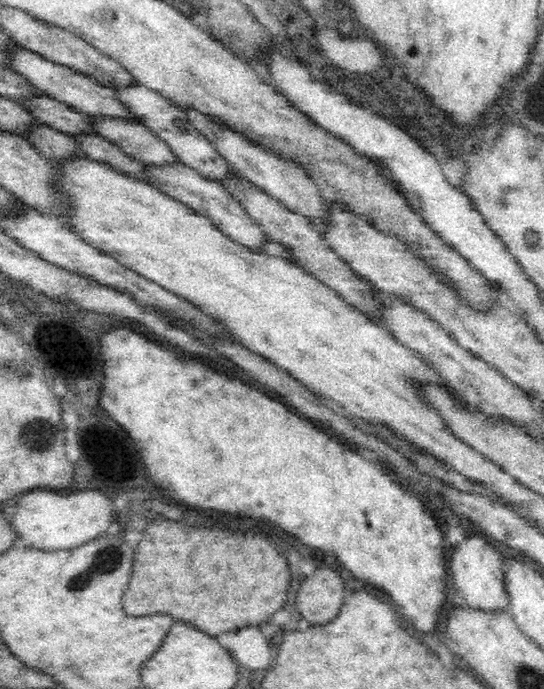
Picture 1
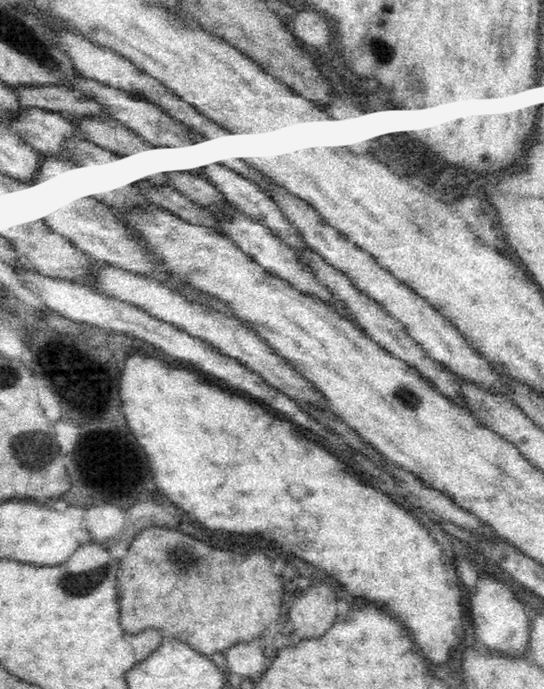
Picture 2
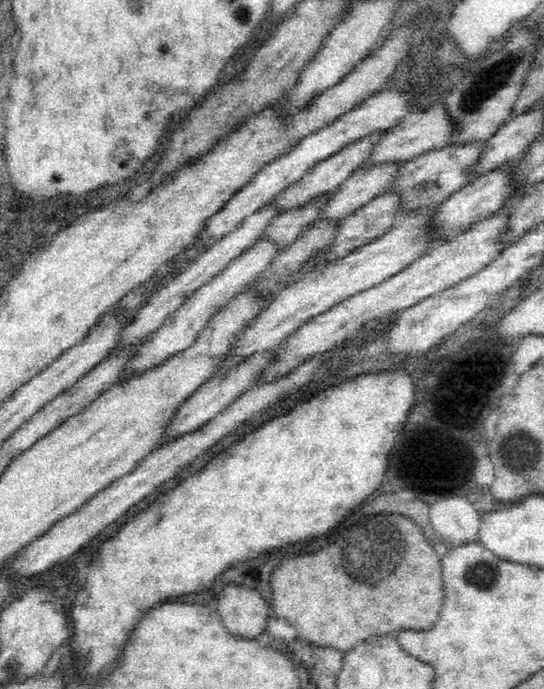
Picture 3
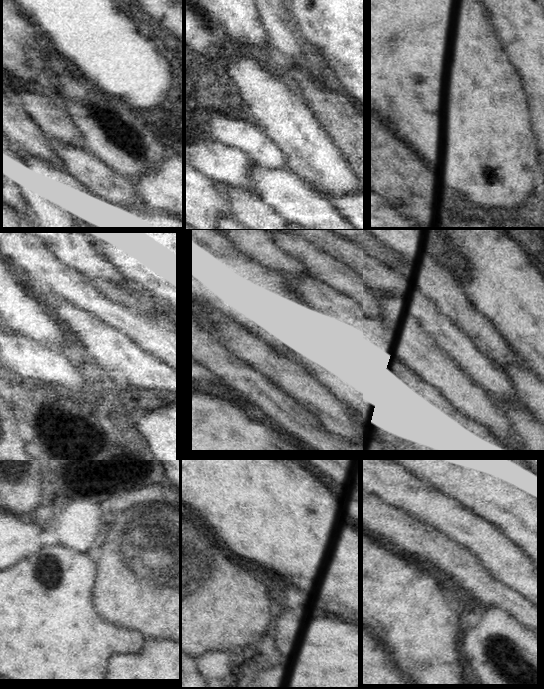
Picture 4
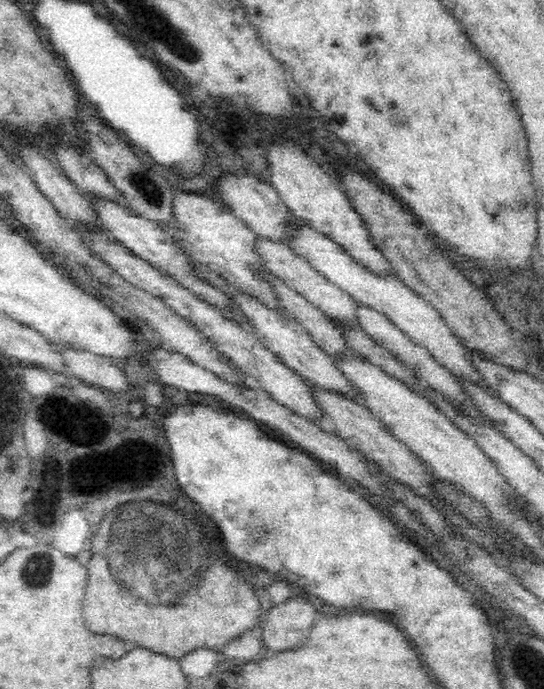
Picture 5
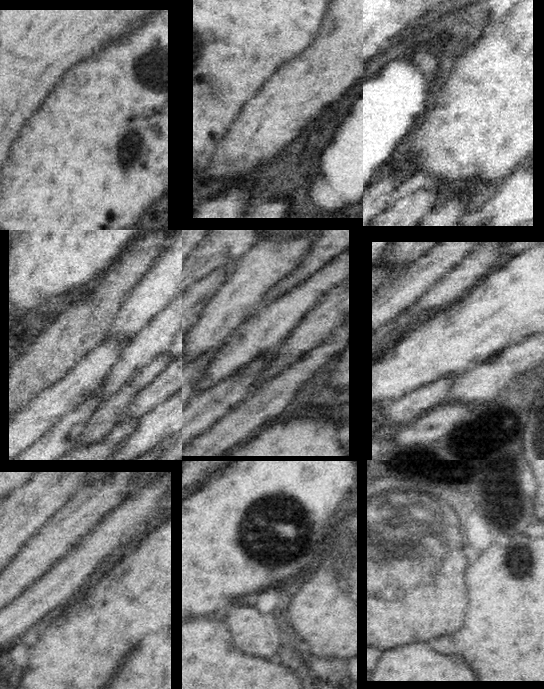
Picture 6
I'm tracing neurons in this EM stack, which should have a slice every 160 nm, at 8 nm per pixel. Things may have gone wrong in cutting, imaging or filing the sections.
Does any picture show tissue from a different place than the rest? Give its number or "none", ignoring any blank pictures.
none

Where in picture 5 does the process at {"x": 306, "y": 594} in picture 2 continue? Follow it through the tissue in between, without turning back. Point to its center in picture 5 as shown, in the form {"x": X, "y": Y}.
{"x": 294, "y": 618}

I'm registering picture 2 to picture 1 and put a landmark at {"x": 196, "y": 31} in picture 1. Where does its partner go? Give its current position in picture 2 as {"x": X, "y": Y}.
{"x": 193, "y": 19}

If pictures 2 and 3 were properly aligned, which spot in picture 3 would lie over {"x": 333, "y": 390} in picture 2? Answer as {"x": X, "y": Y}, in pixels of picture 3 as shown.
{"x": 212, "y": 381}

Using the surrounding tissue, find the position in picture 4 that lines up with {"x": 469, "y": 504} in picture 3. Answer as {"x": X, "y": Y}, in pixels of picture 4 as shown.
{"x": 71, "y": 506}

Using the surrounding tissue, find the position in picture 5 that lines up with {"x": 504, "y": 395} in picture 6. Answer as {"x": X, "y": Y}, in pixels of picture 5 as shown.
{"x": 48, "y": 383}

